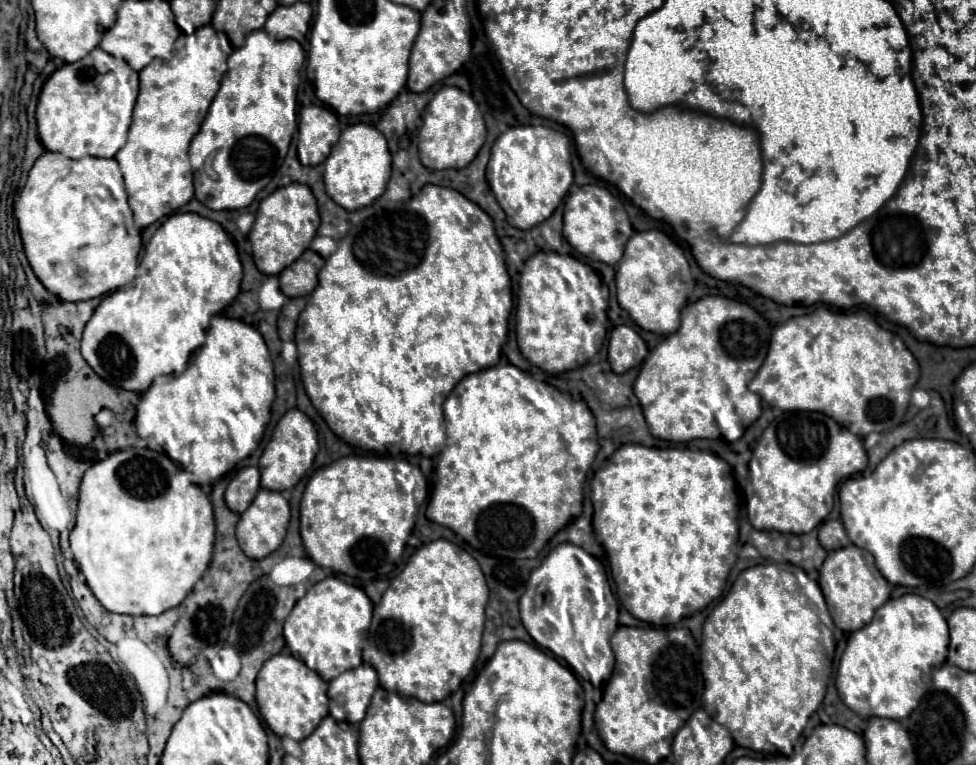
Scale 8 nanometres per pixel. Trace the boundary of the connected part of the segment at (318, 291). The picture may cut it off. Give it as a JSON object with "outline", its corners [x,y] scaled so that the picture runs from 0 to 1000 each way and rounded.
{"outline":[[[434,242],[428,255],[420,263],[412,265],[408,273],[398,281],[385,281],[375,289],[375,294],[363,297],[348,318],[342,333],[336,336],[334,346],[326,359],[328,370],[320,380],[314,404],[307,409],[303,427],[303,454],[305,454],[305,475],[309,488],[309,501],[320,529],[330,540],[338,561],[357,576],[363,584],[375,590],[391,590],[402,597],[408,595],[434,595],[445,597],[457,582],[457,558],[453,527],[465,503],[482,488],[488,488],[498,480],[506,480],[512,472],[512,456],[518,447],[520,418],[526,405],[523,361],[518,354],[516,331],[506,305],[504,286],[482,260],[461,244],[451,242]]]}

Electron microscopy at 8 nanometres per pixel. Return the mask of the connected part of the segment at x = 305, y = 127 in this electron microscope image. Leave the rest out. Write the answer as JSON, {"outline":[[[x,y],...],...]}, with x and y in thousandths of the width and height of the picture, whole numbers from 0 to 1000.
{"outline":[[[316,137],[305,163],[305,205],[309,216],[328,216],[336,205],[336,195],[348,179],[346,153],[328,137]]]}

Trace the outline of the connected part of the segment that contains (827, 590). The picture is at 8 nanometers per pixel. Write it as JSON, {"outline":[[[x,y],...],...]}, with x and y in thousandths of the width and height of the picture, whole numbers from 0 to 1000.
{"outline":[[[869,712],[848,723],[844,739],[840,741],[838,762],[855,817],[867,827],[879,825],[881,820],[889,817],[889,812],[893,812],[893,801],[912,783],[914,773],[912,762],[898,744],[895,728],[877,712]]]}

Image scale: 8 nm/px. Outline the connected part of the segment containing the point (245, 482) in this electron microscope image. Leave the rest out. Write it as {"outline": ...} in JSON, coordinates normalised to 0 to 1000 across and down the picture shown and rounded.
{"outline":[[[248,610],[246,616],[242,616],[238,629],[234,631],[234,639],[230,647],[232,660],[240,671],[250,671],[250,665],[254,665],[254,660],[258,658],[264,639],[266,639],[264,610]]]}

